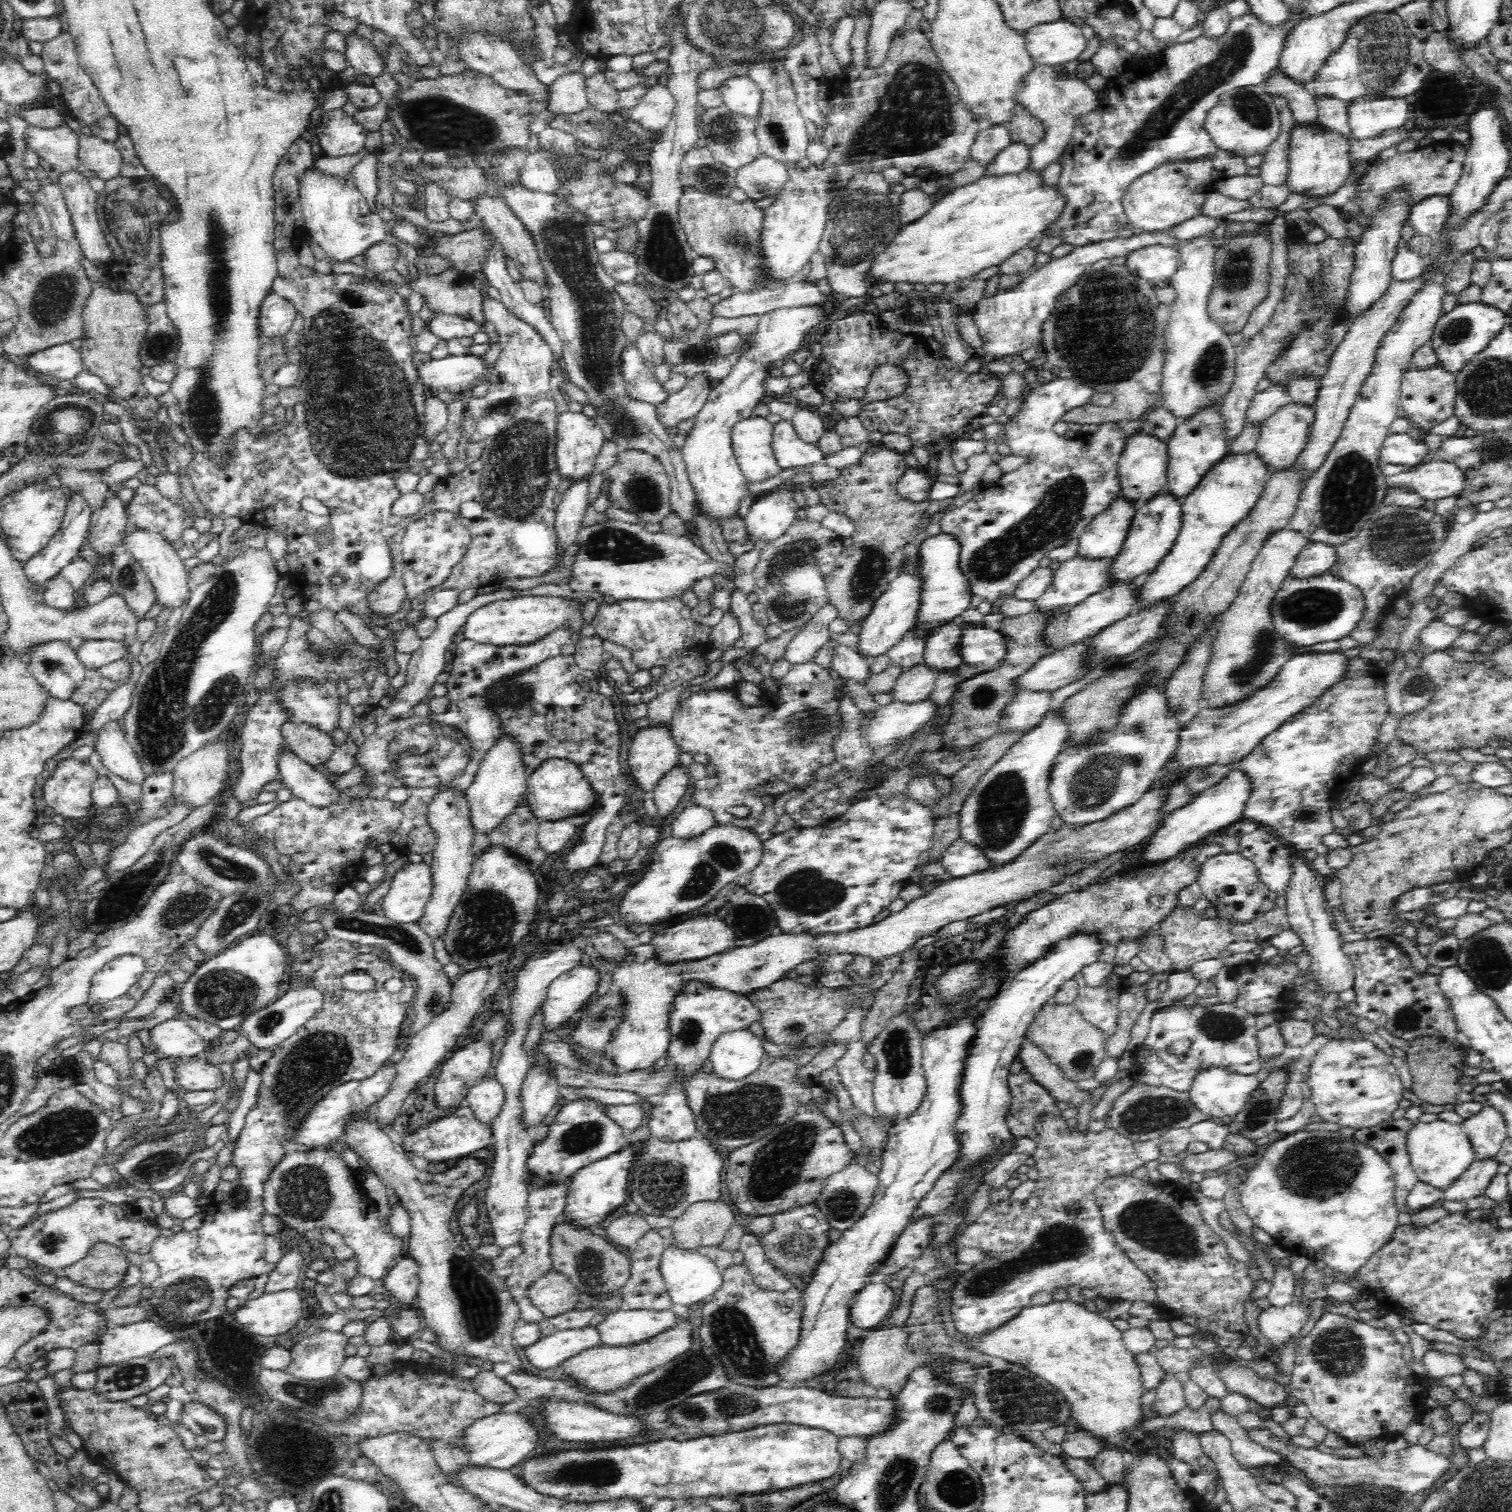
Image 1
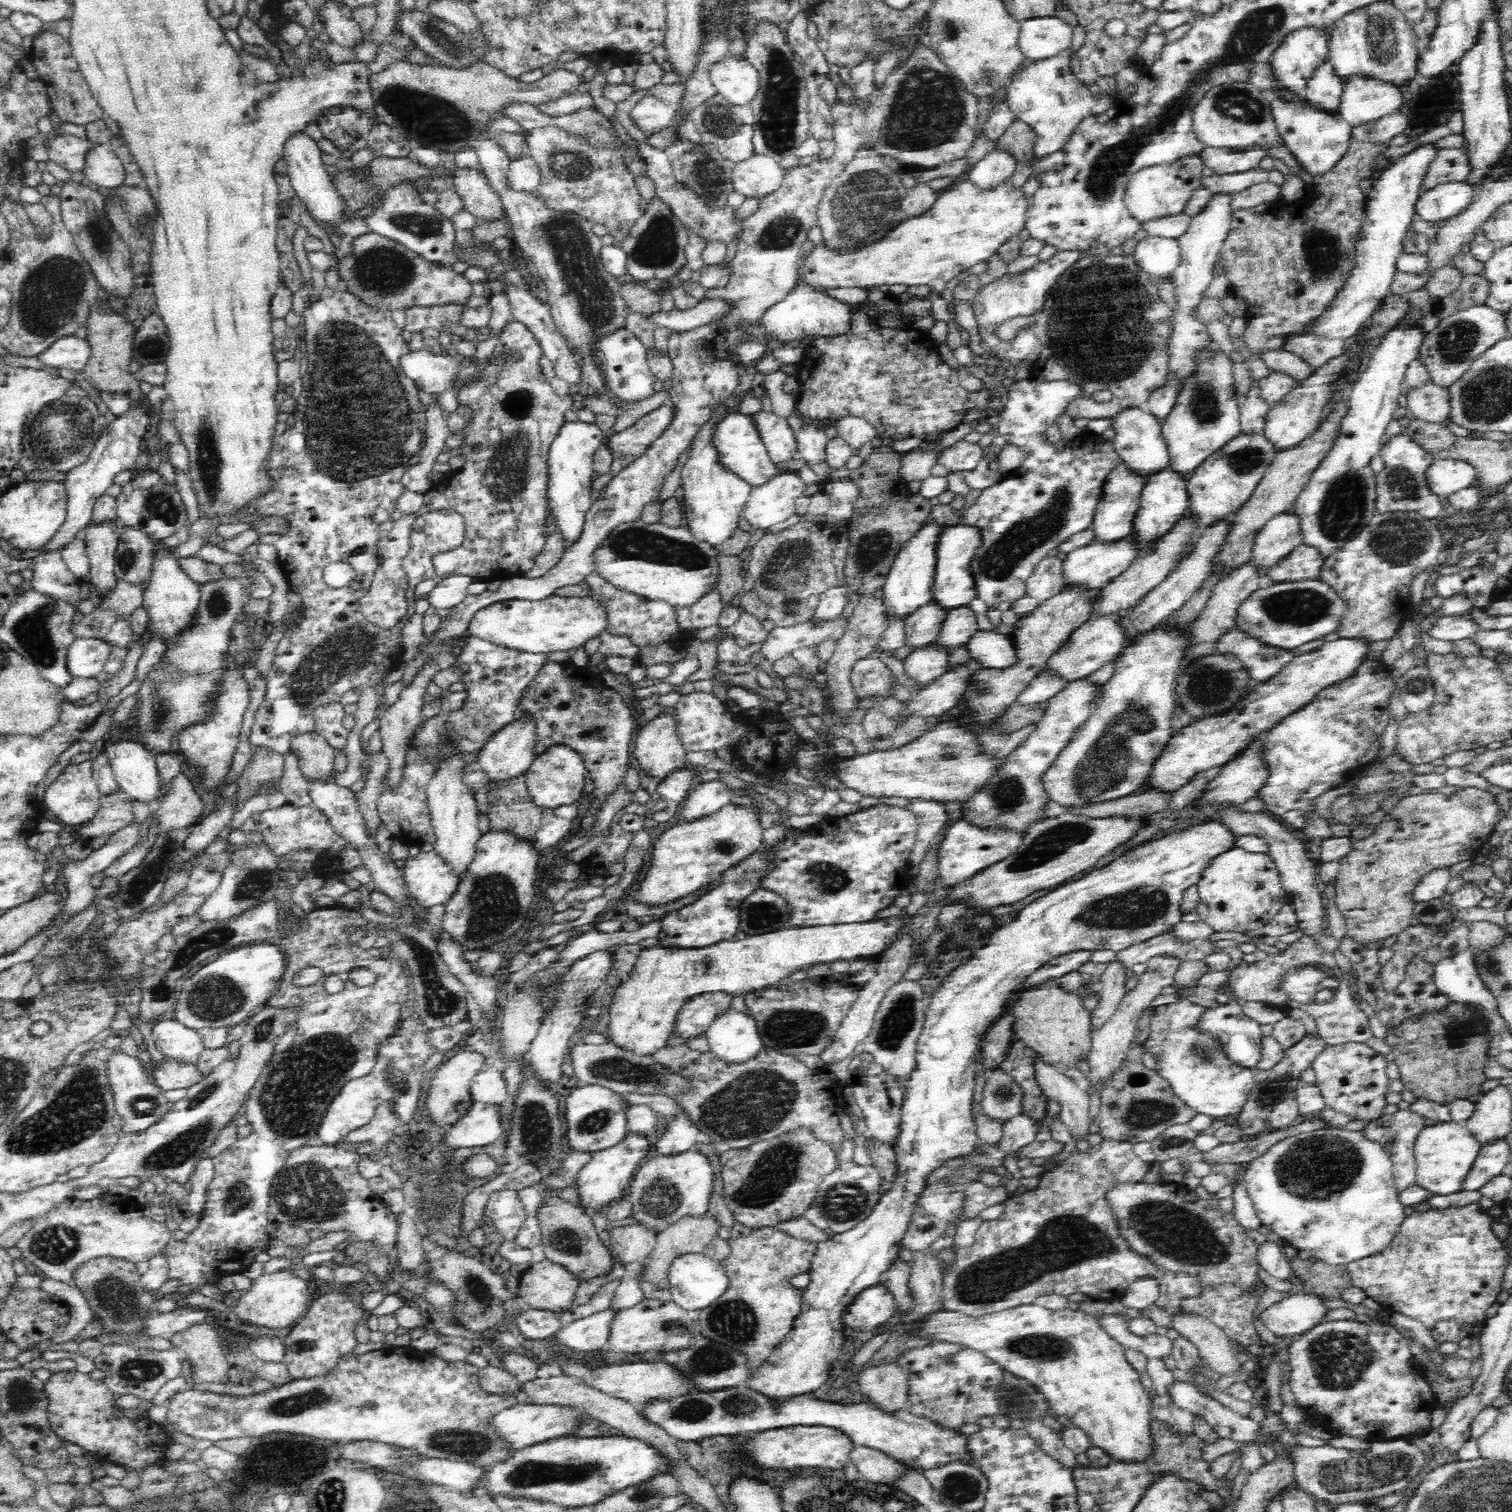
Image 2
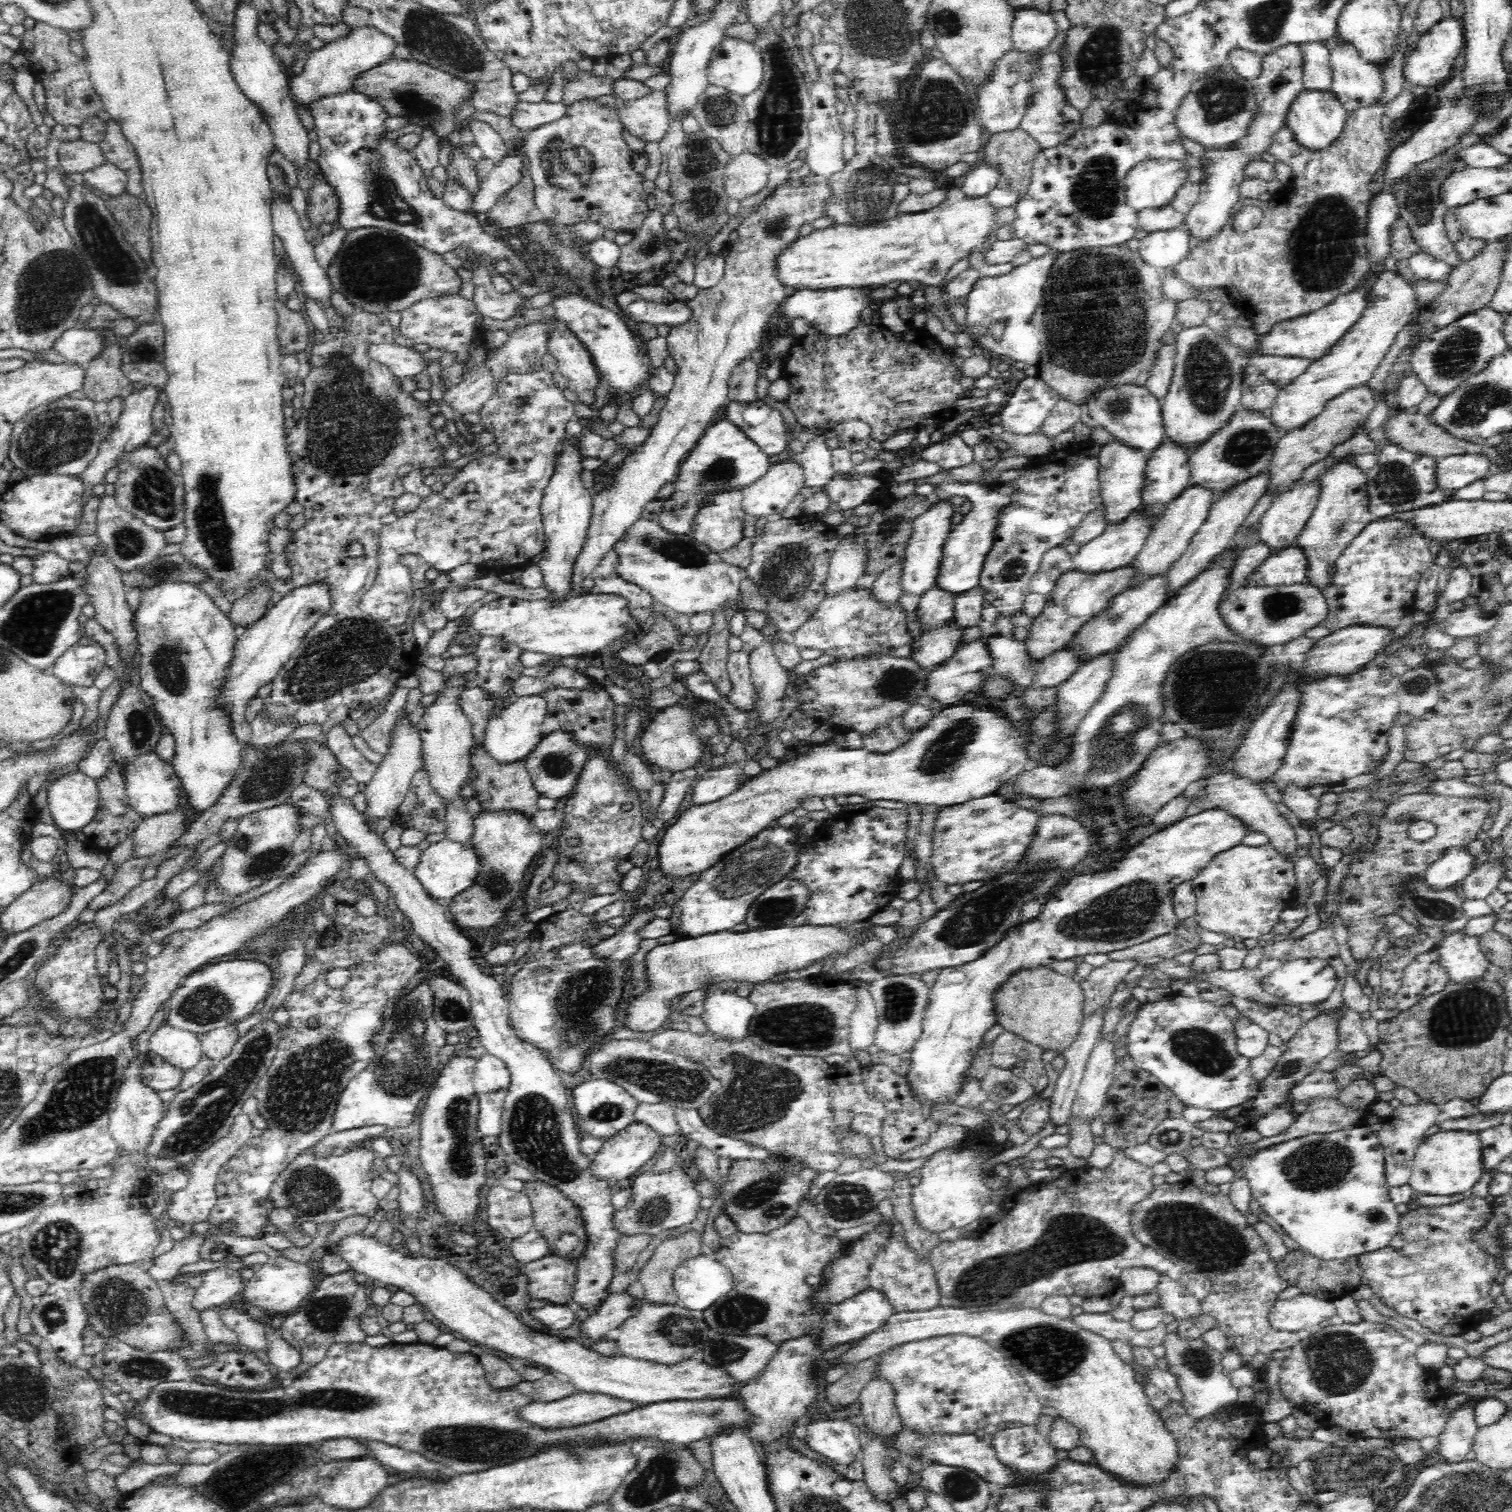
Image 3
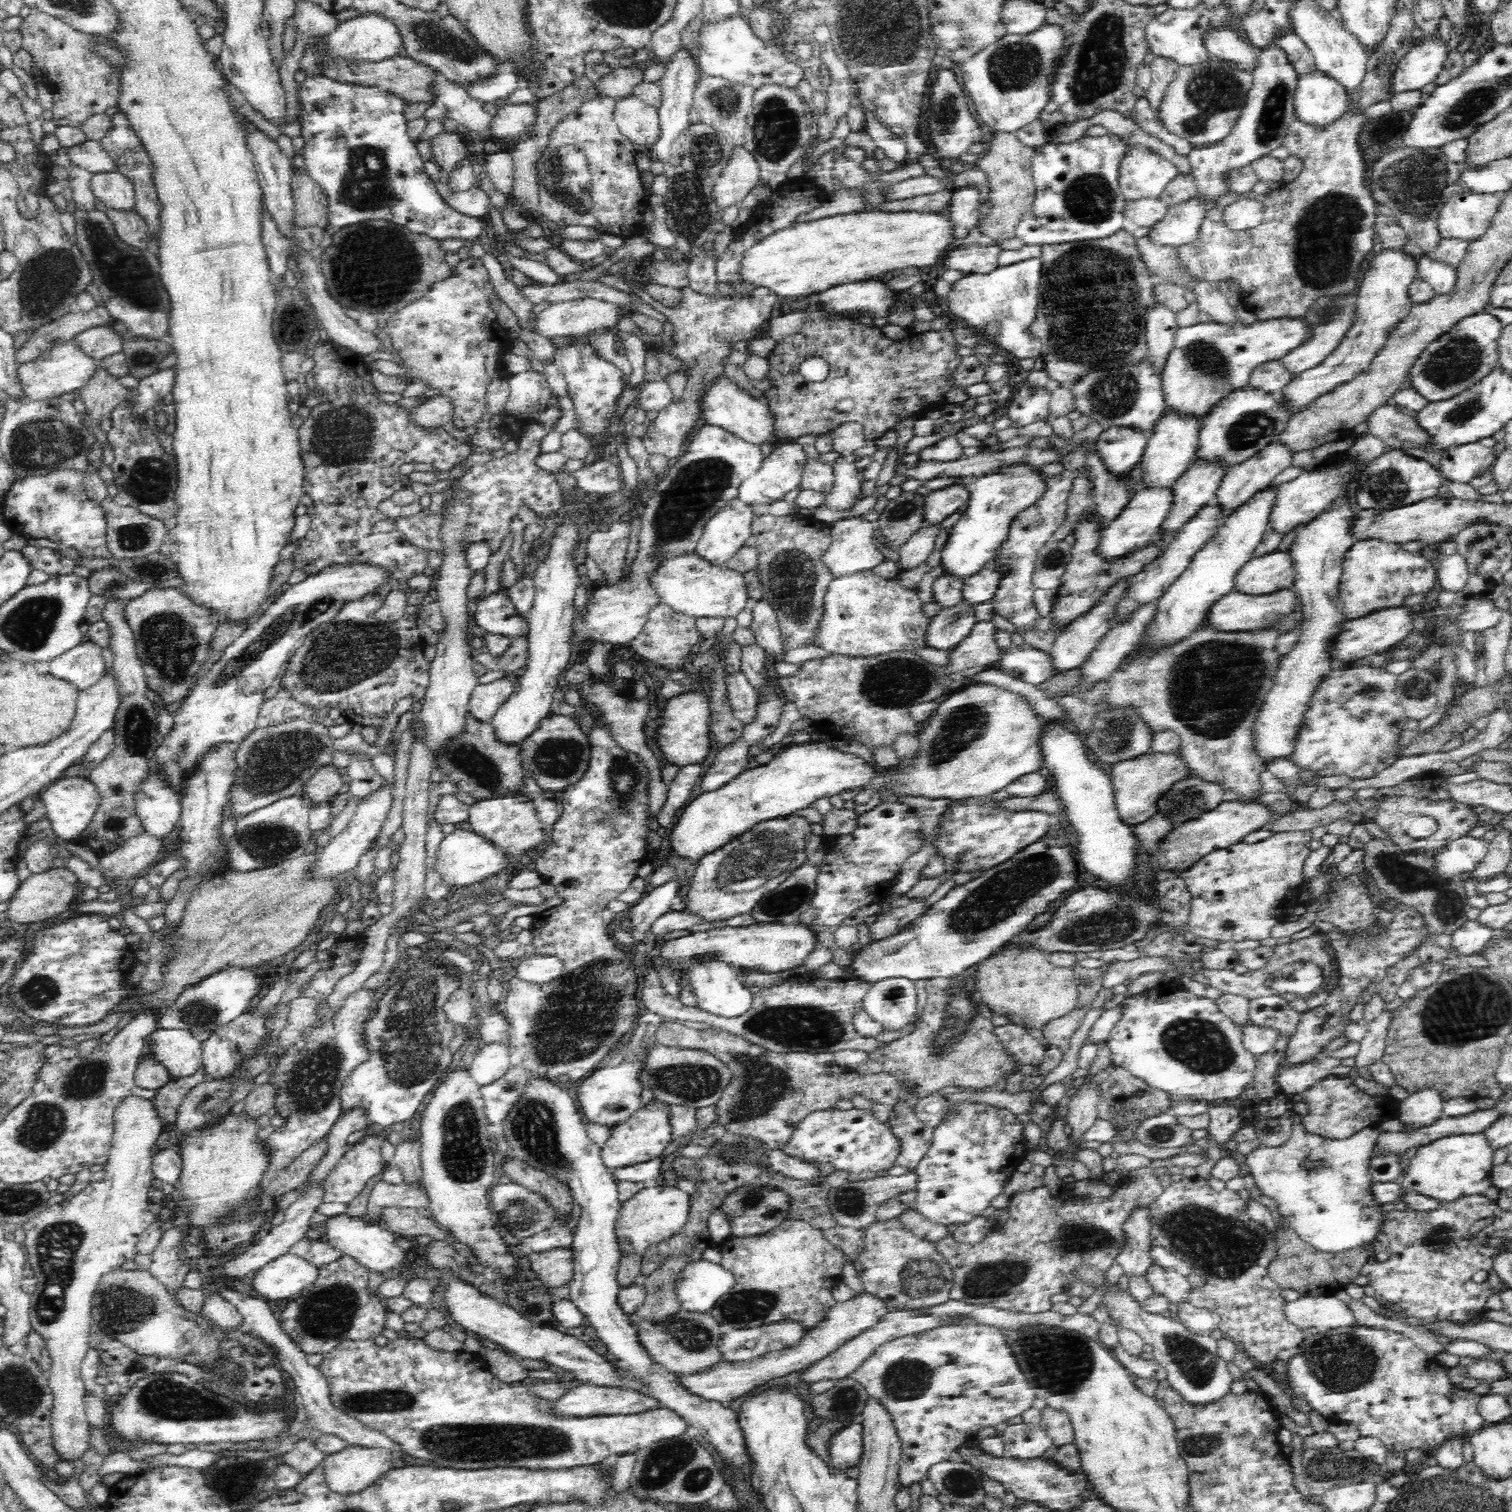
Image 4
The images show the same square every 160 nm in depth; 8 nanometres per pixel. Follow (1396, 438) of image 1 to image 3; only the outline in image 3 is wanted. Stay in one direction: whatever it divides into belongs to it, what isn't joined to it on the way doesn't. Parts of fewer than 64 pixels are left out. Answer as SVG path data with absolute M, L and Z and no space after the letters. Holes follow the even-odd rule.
M1390 442L1381 446L1380 454L1377 456L1377 463L1365 472L1370 495L1368 510L1375 519L1420 510L1428 506L1438 506L1448 497L1447 494L1442 494L1442 489L1435 479L1437 458L1416 454Z

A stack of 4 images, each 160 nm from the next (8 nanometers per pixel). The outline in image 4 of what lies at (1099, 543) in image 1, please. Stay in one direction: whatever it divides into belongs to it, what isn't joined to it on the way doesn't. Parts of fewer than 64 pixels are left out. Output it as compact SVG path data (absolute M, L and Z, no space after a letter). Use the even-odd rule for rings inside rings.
M1105 428L1095 448L1104 468L1121 482L1128 482L1136 464L1141 464L1148 438L1131 428Z

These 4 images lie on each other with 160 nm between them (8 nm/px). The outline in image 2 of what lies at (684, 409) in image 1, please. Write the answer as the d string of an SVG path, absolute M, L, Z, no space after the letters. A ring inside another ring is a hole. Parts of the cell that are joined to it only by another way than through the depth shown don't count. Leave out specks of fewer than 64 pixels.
M668 402L647 412L630 428L620 434L605 438L614 455L611 464L612 476L618 476L626 466L630 466L657 438L660 438L672 420L676 418L676 405Z

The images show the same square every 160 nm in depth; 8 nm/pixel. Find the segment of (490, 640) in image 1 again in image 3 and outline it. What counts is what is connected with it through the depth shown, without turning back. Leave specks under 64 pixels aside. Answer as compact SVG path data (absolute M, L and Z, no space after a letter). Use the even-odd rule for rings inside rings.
M587 593L569 596L560 602L503 598L492 600L476 610L468 627L482 637L498 638L523 652L554 656L580 656L611 646L629 632L628 605L621 597Z

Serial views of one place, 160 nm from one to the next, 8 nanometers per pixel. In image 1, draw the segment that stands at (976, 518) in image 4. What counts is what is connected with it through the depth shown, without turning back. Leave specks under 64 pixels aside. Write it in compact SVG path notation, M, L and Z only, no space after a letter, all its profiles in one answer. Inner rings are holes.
M939 533L925 539L917 552L916 576L920 578L920 608L916 614L916 632L926 640L942 626L952 623L971 607L971 587L960 571L960 547L953 536Z

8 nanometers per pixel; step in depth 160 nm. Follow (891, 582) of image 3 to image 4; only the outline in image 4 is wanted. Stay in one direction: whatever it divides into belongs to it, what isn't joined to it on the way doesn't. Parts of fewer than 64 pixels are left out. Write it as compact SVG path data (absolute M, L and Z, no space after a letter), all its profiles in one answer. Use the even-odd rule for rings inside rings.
M940 524L938 526L924 525L906 544L899 548L898 576L904 574L904 572L914 570L920 564L926 563L929 554L934 549L935 540L940 530Z

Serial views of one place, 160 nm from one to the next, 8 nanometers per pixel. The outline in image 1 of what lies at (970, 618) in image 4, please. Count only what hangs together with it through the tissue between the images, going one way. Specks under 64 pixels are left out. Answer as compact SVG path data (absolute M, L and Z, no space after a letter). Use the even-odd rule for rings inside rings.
M923 664L902 672L889 693L892 703L916 705L930 699L935 689L934 683L938 672L928 670Z

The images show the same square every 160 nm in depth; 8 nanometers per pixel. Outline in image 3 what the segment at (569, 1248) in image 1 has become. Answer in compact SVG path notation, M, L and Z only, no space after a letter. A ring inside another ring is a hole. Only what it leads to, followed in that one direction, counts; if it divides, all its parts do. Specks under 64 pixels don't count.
M541 1181L524 1182L524 1190L522 1193L531 1202L531 1207L533 1208L533 1228L544 1237L549 1248L549 1254L562 1257L562 1246L556 1246L556 1243L560 1242L560 1236L564 1236L564 1234L577 1236L578 1244L574 1249L575 1256L572 1255L572 1252L563 1256L576 1264L584 1256L584 1252L586 1252L588 1246L588 1233L586 1223L584 1223L582 1209L566 1195L560 1193L560 1190L546 1185Z

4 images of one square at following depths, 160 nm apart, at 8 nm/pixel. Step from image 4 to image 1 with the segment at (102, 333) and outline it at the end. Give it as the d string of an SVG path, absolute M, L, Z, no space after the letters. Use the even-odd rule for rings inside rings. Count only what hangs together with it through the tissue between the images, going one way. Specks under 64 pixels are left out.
M62 343L31 354L26 360L32 370L60 382L72 382L84 370L81 351L72 347L70 343Z

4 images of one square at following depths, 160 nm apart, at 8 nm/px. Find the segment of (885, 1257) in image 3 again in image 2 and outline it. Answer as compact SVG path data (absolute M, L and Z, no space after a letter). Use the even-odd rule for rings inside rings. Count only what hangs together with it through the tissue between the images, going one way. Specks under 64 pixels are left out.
M898 1258L882 1277L882 1284L890 1289L894 1295L896 1308L902 1314L911 1309L913 1301L907 1287L910 1275L911 1265Z

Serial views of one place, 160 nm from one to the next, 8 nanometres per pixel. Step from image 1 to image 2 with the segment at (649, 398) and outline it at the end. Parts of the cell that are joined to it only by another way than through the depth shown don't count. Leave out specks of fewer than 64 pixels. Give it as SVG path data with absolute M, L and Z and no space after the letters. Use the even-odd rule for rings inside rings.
M625 328L604 336L596 344L596 361L603 369L608 385L612 387L614 393L631 403L646 400L654 394L654 382L657 378L650 371L647 363L646 347L639 338Z

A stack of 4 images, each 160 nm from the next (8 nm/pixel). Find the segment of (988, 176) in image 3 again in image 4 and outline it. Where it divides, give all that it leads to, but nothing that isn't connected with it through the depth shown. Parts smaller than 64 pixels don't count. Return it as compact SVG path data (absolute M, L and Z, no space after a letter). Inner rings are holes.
M959 187L952 192L948 211L956 225L958 239L966 238L979 225L980 190L975 187Z

